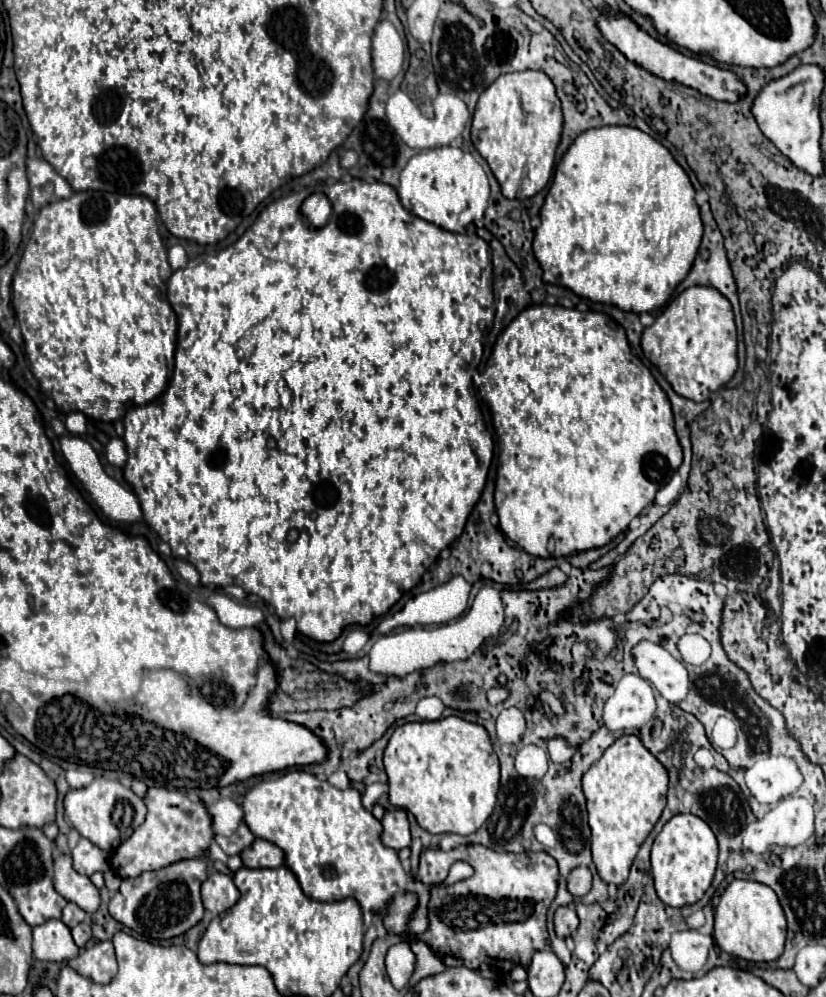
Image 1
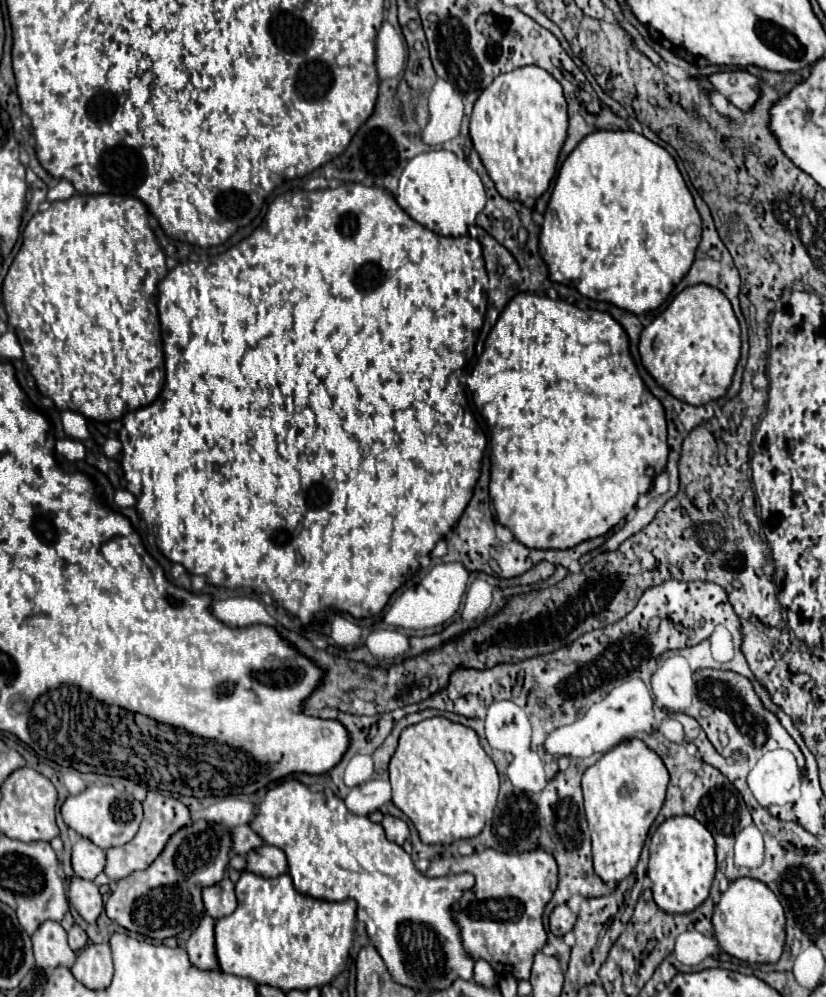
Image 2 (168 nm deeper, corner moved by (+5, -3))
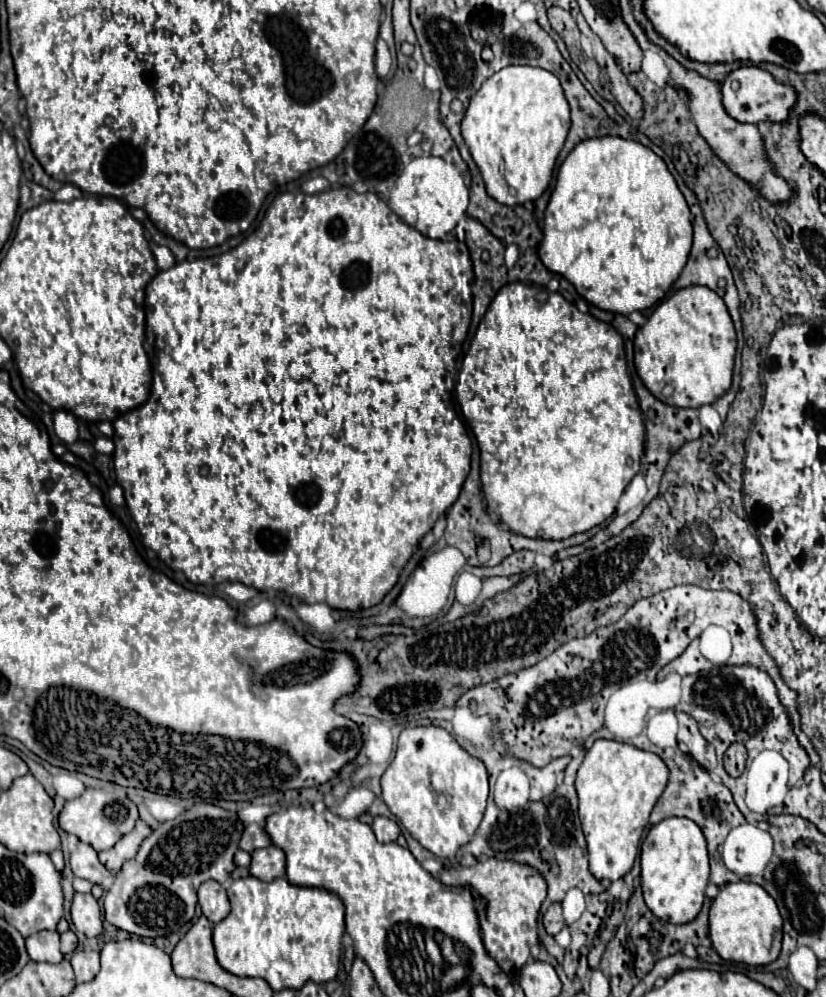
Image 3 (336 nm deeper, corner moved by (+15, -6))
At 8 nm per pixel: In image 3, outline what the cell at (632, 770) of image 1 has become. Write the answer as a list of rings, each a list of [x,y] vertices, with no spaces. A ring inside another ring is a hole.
[[[597,739],[587,751],[575,787],[579,793],[579,819],[589,845],[589,869],[599,881],[617,881],[631,871],[643,829],[667,781],[669,769],[661,757],[629,743]]]

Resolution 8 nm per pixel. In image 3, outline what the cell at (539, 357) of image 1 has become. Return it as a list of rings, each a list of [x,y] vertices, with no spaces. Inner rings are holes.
[[[519,281],[507,283],[505,287],[501,287],[501,291],[497,291],[485,317],[481,319],[477,327],[471,347],[463,359],[455,393],[457,393],[461,413],[479,443],[480,480],[483,483],[487,509],[499,515],[501,521],[507,523],[511,531],[531,537],[531,539],[567,539],[575,533],[583,533],[603,523],[615,513],[621,493],[625,491],[629,481],[639,471],[639,457],[645,445],[645,425],[643,425],[639,403],[637,403],[637,395],[627,375],[623,339],[609,323],[603,323],[587,313],[581,313],[575,305],[565,301],[561,293],[551,293],[545,287],[533,287],[533,285],[525,285]]]

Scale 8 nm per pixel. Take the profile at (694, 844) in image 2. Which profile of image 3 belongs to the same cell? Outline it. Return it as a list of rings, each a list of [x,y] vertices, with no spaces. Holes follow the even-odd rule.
[[[669,817],[653,825],[641,847],[641,887],[651,913],[673,925],[693,921],[703,907],[707,883],[709,857],[703,831],[685,817]]]

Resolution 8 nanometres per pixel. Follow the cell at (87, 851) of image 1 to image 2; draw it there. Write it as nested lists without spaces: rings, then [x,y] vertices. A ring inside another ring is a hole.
[[[79,838],[71,850],[71,866],[75,876],[85,880],[95,880],[105,868],[105,852],[87,838]]]

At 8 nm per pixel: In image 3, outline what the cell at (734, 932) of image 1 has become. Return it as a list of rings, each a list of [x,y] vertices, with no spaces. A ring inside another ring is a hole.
[[[747,881],[727,883],[713,899],[709,913],[709,937],[715,951],[727,961],[747,965],[773,963],[781,951],[781,927],[783,919],[779,915],[777,903],[761,885]]]

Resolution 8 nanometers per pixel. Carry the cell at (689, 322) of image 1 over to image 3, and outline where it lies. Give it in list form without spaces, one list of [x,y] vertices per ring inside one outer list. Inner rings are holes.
[[[685,287],[657,305],[635,335],[635,367],[645,387],[663,403],[701,407],[729,391],[735,329],[723,299],[709,287]]]

